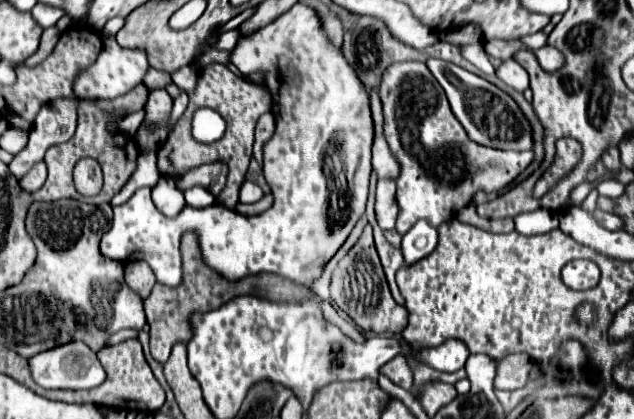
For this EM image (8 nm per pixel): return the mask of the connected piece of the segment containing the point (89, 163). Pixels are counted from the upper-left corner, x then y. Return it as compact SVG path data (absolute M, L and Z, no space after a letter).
M84 158L76 164L73 171L74 185L78 192L86 196L86 187L102 187L103 173L94 158Z

